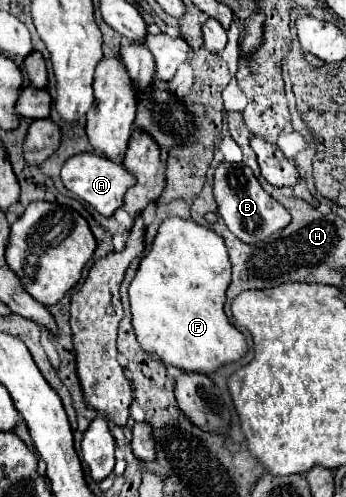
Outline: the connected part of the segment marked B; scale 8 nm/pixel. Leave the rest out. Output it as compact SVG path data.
M221 163L213 173L213 195L219 207L219 215L225 219L229 231L243 243L259 243L269 235L285 229L291 223L287 209L263 191L253 171L243 163Z

